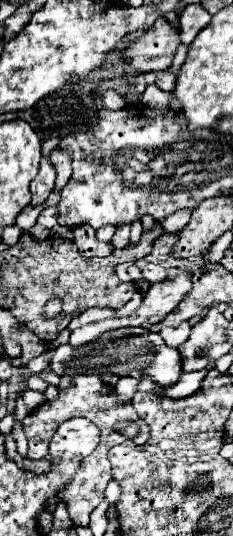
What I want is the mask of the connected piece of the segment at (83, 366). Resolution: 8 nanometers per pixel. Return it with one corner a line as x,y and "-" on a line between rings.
141,328
111,330
111,332
105,332
101,340
89,342
81,348
71,348
69,344
63,344
55,350
55,356
51,360
51,370
59,376
87,372
87,368
93,368
93,366
99,366
101,374
153,376
153,382
157,382
163,388
175,386
179,376
183,374
183,364
179,364
177,348
167,346
165,340
159,336
159,332
141,330

